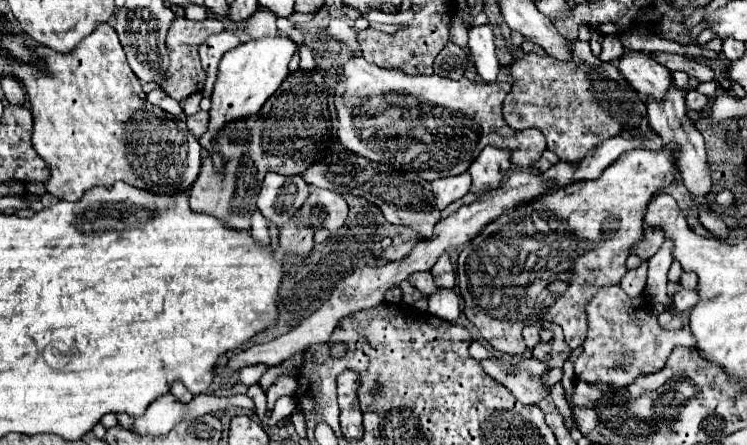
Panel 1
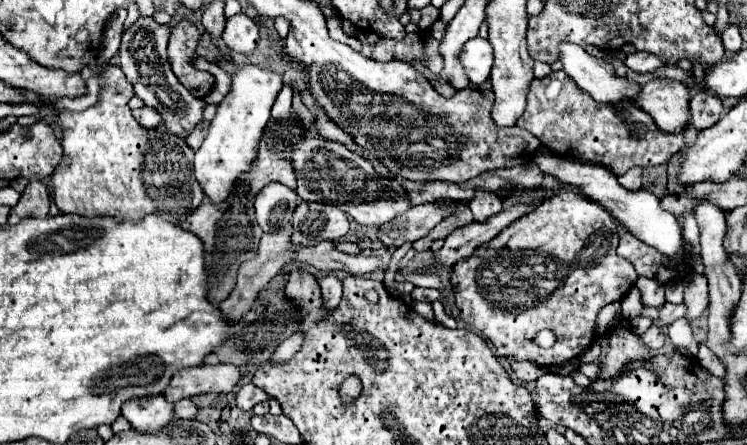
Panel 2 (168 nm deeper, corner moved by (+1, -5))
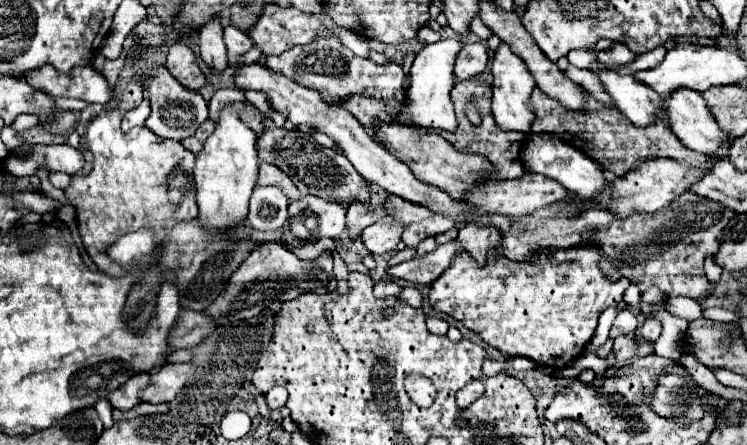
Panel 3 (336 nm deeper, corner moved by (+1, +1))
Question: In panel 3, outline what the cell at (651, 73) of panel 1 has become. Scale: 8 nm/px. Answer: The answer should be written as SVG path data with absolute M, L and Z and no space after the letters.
M680 90L676 94L670 96L670 100L664 100L664 108L666 108L666 122L670 126L670 130L680 138L680 142L684 146L688 146L690 150L696 150L704 156L714 156L718 152L720 146L726 144L728 136L726 132L718 126L716 118L712 116L712 112L708 110L706 102L702 100L702 94L692 92L692 90Z

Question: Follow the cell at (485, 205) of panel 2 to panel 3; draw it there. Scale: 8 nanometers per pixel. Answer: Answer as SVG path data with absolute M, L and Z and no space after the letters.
M468 224L460 230L458 240L462 242L464 250L480 264L486 266L488 264L488 252L492 248L498 246L500 242L500 232L496 232L496 228L478 228L476 224Z

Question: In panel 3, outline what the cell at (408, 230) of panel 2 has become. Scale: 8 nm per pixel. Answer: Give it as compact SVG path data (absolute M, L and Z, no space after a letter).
M384 216L372 226L364 228L362 242L370 254L392 252L400 242L400 226L396 224L396 220L392 220L392 216Z

